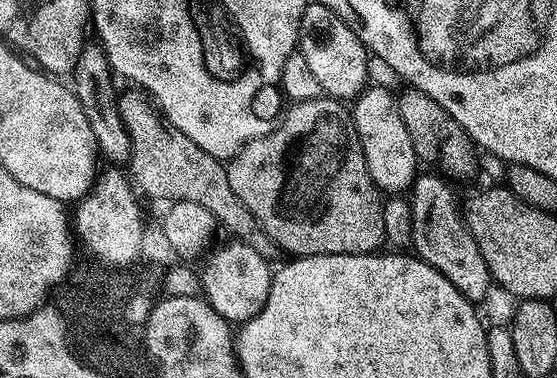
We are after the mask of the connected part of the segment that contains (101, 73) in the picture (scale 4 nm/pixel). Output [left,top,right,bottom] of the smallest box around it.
[70,43,130,163]

